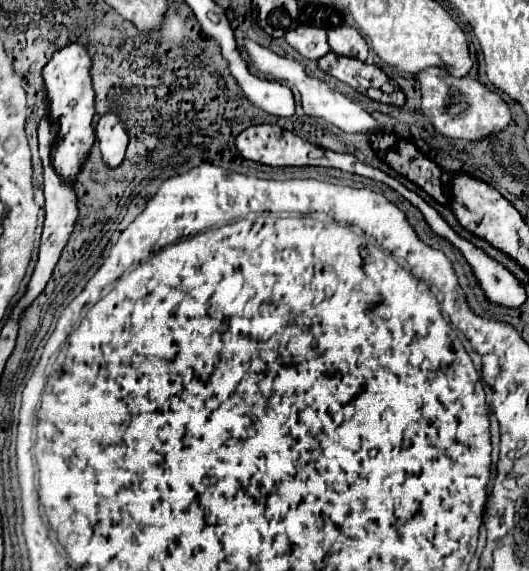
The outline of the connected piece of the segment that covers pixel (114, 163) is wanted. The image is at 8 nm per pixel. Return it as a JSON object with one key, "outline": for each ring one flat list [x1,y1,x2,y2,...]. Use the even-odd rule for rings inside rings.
{"outline":[[114,113,104,115,96,125,96,141,106,167,116,169,124,161,124,151,128,145,128,135,124,125]]}

